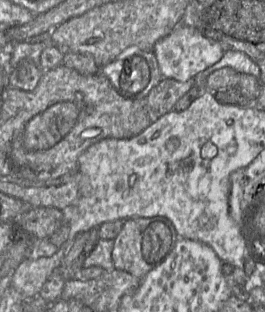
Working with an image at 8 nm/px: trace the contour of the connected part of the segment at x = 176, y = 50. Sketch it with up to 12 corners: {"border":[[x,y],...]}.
{"border":[[184,23],[153,52],[162,76],[194,79],[219,62],[219,42]]}

